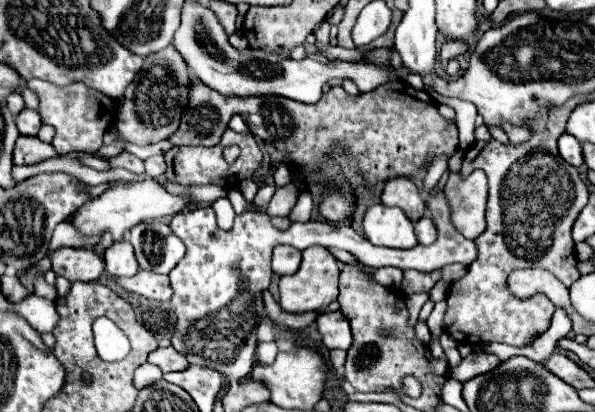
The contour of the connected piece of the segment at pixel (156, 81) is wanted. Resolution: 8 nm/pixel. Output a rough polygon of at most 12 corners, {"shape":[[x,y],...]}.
{"shape":[[173,44],[145,56],[117,114],[121,138],[165,140],[189,104]]}

